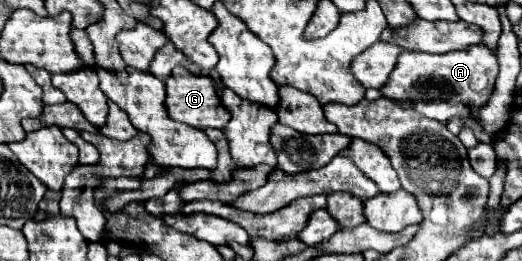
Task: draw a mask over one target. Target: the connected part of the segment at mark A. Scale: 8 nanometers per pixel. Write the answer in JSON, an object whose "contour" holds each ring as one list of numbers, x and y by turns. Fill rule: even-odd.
{"contour":[[474,46,446,54,404,52,398,58,394,72,390,74,390,84,386,84,386,88,380,88,380,92,382,96,396,102,410,100,418,114,446,124,452,116,458,116,458,106,476,110,486,104,494,90,497,76,496,52,490,52,488,46]]}

